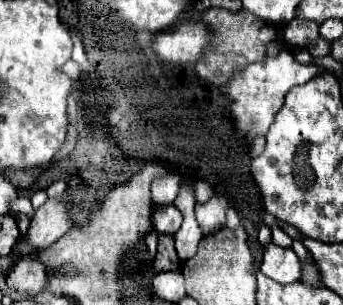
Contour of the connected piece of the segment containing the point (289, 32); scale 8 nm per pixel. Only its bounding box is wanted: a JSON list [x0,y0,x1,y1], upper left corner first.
[284,19,320,47]

